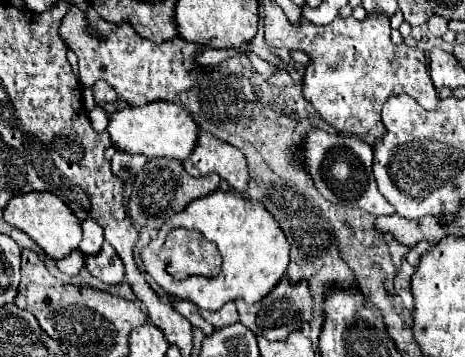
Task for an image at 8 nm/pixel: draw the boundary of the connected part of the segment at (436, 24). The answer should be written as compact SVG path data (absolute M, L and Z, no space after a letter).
M431 16L431 20L427 22L427 26L429 26L431 34L437 36L437 38L441 38L447 32L447 20L443 16Z

